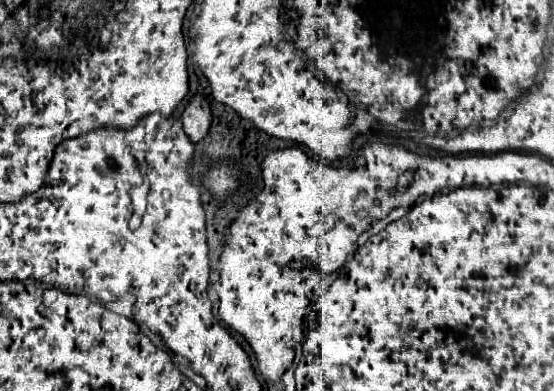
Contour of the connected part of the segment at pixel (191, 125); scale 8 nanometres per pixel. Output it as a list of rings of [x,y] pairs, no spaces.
[[[196,92],[192,96],[192,100],[186,104],[184,112],[182,112],[182,124],[184,124],[184,132],[188,134],[188,138],[192,142],[202,140],[208,134],[212,122],[212,114],[210,114],[210,106],[204,98],[204,94]]]

